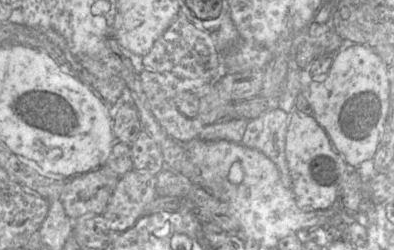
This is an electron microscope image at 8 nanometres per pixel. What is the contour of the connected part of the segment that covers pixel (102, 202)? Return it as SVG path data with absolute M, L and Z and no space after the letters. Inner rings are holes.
M105 165L69 178L59 199L67 216L75 221L84 215L102 215L119 178Z

